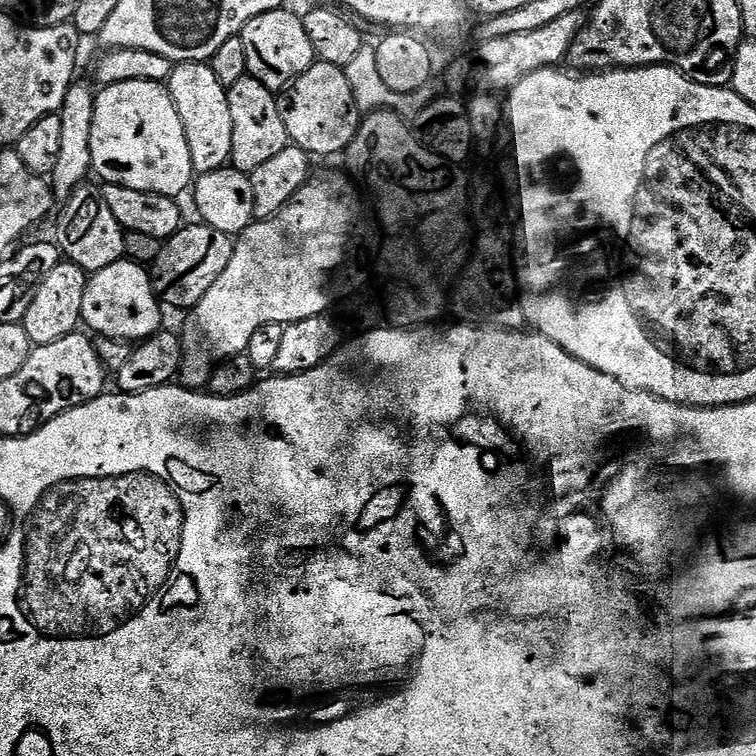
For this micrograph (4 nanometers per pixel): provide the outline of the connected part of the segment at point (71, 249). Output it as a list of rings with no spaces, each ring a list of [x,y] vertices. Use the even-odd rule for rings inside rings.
[[[92,182],[80,184],[63,201],[64,209],[56,220],[55,243],[71,263],[91,274],[125,259],[124,235],[126,230],[106,206],[104,193]]]

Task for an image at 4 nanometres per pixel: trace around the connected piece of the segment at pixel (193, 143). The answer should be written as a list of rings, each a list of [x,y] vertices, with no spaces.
[[[177,63],[172,69],[171,78],[166,82],[166,87],[178,110],[178,118],[182,118],[182,130],[190,146],[193,173],[213,172],[225,167],[232,159],[234,122],[230,118],[228,88],[218,82],[218,74],[214,74],[211,63]]]

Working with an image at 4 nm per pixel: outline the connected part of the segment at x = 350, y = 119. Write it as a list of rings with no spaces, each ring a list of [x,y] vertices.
[[[317,62],[283,89],[279,97],[282,122],[288,127],[289,141],[295,147],[316,156],[336,156],[343,153],[356,137],[358,111],[345,69]]]

